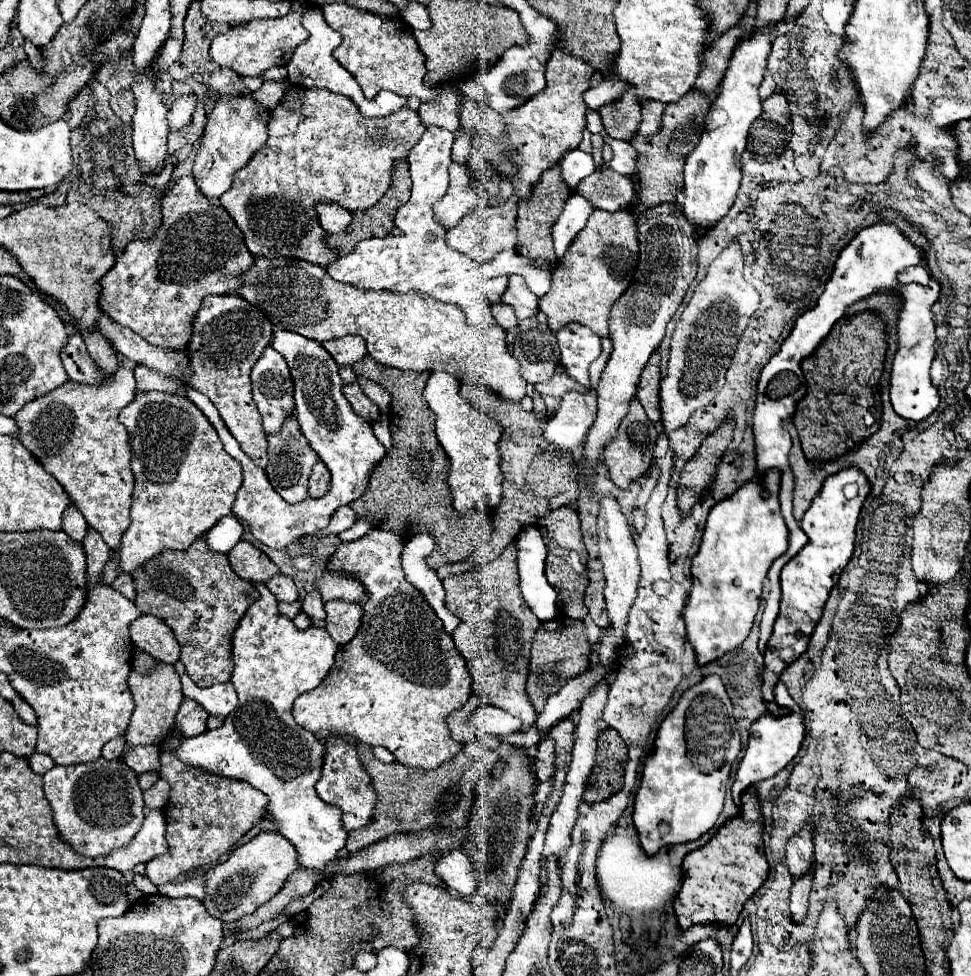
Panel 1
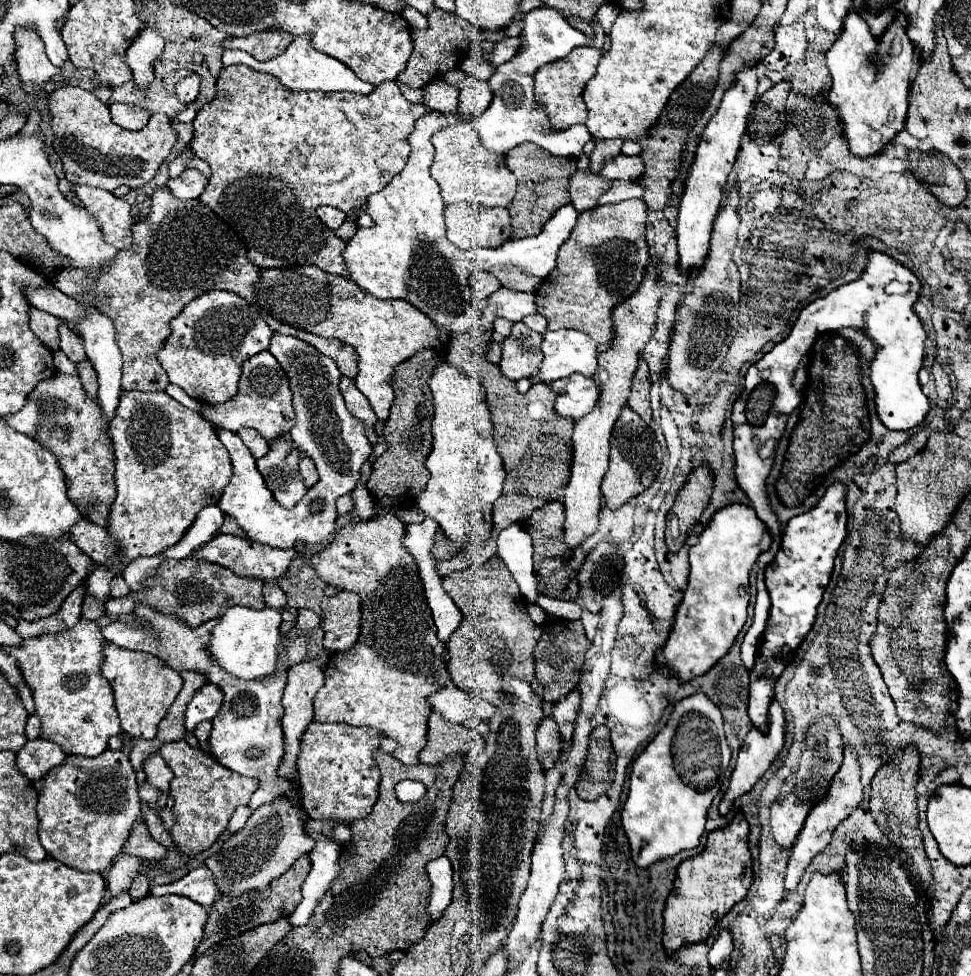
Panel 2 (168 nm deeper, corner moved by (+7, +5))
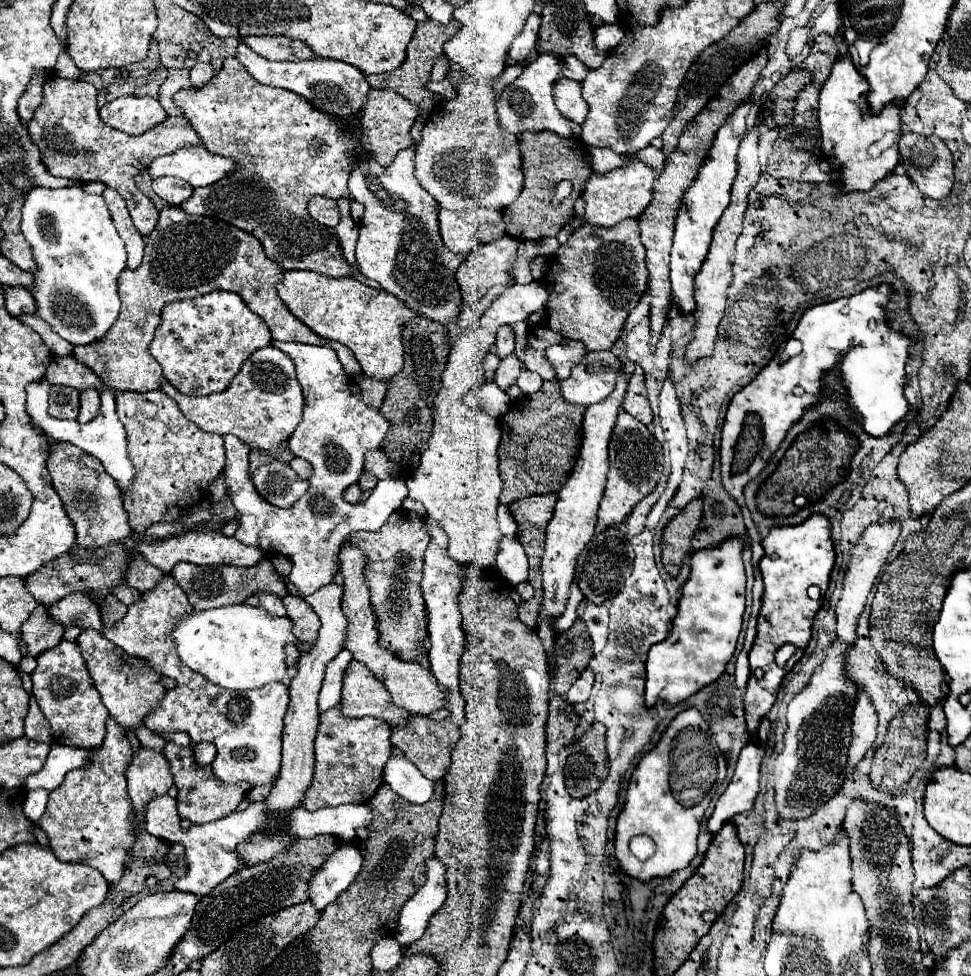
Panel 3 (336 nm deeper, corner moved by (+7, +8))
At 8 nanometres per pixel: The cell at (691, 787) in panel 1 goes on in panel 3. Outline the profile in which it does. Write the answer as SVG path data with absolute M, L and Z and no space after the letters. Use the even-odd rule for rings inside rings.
M691 707L691 709L685 709L681 711L667 727L667 731L661 735L659 743L647 753L643 755L643 759L639 761L639 765L635 767L633 775L631 775L631 781L629 781L629 789L627 789L627 801L625 801L625 807L623 811L619 813L619 819L617 819L617 835L615 835L615 857L619 859L621 863L621 869L631 875L631 877L637 877L641 881L649 881L653 877L669 877L673 871L677 869L683 869L689 865L689 861L697 855L697 837L699 837L699 825L701 825L701 819L703 819L703 813L709 805L709 801L705 799L707 793L715 787L715 773L713 777L709 775L705 779L705 789L701 789L701 797L703 801L697 801L697 795L695 795L695 803L693 807L687 807L687 805L679 805L677 799L673 797L671 793L671 787L669 787L669 753L671 753L671 741L673 737L685 729L685 727L695 727L695 729L701 729L703 731L703 737L705 739L711 739L711 731L709 731L709 725L703 721L703 715L699 713L699 709ZM635 835L649 835L657 849L655 849L655 855L649 857L647 861L639 861L637 857L631 855L629 851L629 839L635 837Z

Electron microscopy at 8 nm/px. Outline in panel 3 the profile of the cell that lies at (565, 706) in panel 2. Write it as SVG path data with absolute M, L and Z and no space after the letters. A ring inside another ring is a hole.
M585 669L581 673L581 677L571 685L571 689L567 691L565 699L567 703L571 705L577 705L577 703L585 703L589 699L589 693L591 693L591 687L593 687L593 673L589 669Z

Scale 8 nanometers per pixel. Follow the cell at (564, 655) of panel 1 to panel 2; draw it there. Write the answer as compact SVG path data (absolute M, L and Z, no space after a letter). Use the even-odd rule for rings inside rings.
M555 620L555 624L543 626L543 636L541 636L539 644L535 646L535 666L537 666L539 680L543 680L543 688L545 688L543 700L545 702L557 702L561 696L565 696L577 688L579 676L583 670L583 662L585 662L585 652L589 646L591 644L585 638L583 624L579 620L575 620L575 622Z

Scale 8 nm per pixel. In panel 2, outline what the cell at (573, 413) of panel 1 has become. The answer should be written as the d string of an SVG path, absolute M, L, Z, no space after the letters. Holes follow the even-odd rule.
M581 374L563 378L563 380L555 380L551 388L557 394L555 410L561 416L573 418L573 420L579 420L581 416L591 412L595 402L601 396L599 384L595 384L593 378L581 376Z

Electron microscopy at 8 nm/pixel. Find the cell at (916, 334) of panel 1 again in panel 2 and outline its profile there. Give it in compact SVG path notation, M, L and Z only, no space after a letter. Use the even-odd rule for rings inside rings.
M871 252L869 266L859 280L845 284L845 286L833 290L831 294L827 294L825 298L815 300L813 304L803 308L791 334L783 342L779 342L769 354L765 354L757 364L753 364L745 376L745 380L747 380L745 390L741 392L741 398L735 400L733 412L731 412L735 480L737 480L739 488L747 494L747 498L751 500L753 510L757 512L759 520L767 526L767 530L773 538L771 548L761 552L761 556L757 558L759 570L757 570L755 616L753 616L753 624L747 630L743 644L741 644L741 660L743 660L743 666L747 666L747 670L751 670L755 664L757 644L767 626L769 608L771 608L769 592L767 592L765 580L763 580L763 570L775 558L775 552L779 550L781 534L783 534L779 520L775 520L775 514L769 508L767 492L765 492L765 480L771 472L773 458L767 458L767 460L759 458L757 448L759 448L759 444L763 444L769 438L773 438L777 442L785 430L789 414L801 404L805 386L809 382L807 370L809 370L809 360L811 360L811 350L813 350L815 340L823 334L837 334L843 328L863 330L875 344L875 358L871 362L869 376L871 376L871 384L875 390L875 406L877 406L875 410L877 410L877 416L883 422L883 426L889 430L909 430L909 428L921 424L925 414L929 412L929 398L921 392L921 386L917 380L917 374L919 374L921 362L923 362L923 344L927 338L919 318L913 312L913 302L911 302L919 296L919 292L921 292L921 284L917 282L917 276L909 268L901 266L899 262L895 262L893 258L889 258L885 254ZM891 280L905 282L911 286L909 294L901 296L903 302L899 302L897 296L887 296L885 286Z

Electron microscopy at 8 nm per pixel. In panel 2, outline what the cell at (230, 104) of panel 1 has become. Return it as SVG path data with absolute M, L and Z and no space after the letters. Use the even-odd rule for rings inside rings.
M183 172L177 178L167 180L167 188L179 200L199 198L205 186L207 186L207 180L203 180L201 176L197 176L197 172Z

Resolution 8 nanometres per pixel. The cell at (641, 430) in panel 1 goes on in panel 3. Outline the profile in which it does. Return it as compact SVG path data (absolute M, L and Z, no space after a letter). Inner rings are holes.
M619 411L617 425L613 429L613 437L609 443L609 475L605 493L599 507L599 523L603 525L619 525L631 513L631 509L655 489L661 473L663 473L663 447L651 435L647 425L637 421L627 411Z

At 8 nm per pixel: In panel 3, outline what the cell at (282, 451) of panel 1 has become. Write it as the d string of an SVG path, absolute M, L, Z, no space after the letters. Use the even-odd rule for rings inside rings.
M273 459L261 465L253 473L255 489L277 507L291 507L297 499L301 499L307 491L307 481L301 479L287 461Z

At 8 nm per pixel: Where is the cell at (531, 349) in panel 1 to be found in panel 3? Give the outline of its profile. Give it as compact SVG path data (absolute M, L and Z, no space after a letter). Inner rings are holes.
M515 353L507 355L505 359L501 359L497 373L495 373L495 383L499 389L509 389L513 383L517 383L517 377L521 373L521 363L517 359Z

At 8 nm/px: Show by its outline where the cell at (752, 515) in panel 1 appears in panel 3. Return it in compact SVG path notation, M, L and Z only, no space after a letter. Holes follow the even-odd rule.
M731 535L725 541L693 551L691 575L681 589L679 611L673 619L673 629L667 639L653 645L647 657L647 705L667 703L675 705L701 687L713 683L731 659L737 637L741 633L741 619L745 613L745 567L741 553L747 543Z

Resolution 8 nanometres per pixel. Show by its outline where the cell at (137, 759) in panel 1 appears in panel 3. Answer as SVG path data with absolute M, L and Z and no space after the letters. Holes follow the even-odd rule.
M61 641L57 647L51 647L37 657L37 669L33 671L33 697L41 707L45 719L51 725L51 739L59 745L95 749L105 739L107 725L107 707L103 705L99 691L95 689L79 645L75 641Z

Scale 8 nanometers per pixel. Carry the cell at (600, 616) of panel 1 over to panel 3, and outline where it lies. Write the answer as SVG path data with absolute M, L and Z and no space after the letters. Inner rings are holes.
M609 527L605 531L599 531L593 535L593 539L585 545L583 553L577 559L577 585L581 589L581 593L585 595L585 601L593 603L593 605L603 605L607 599L613 599L625 579L631 575L633 569L633 549L625 537L625 533L617 527Z

